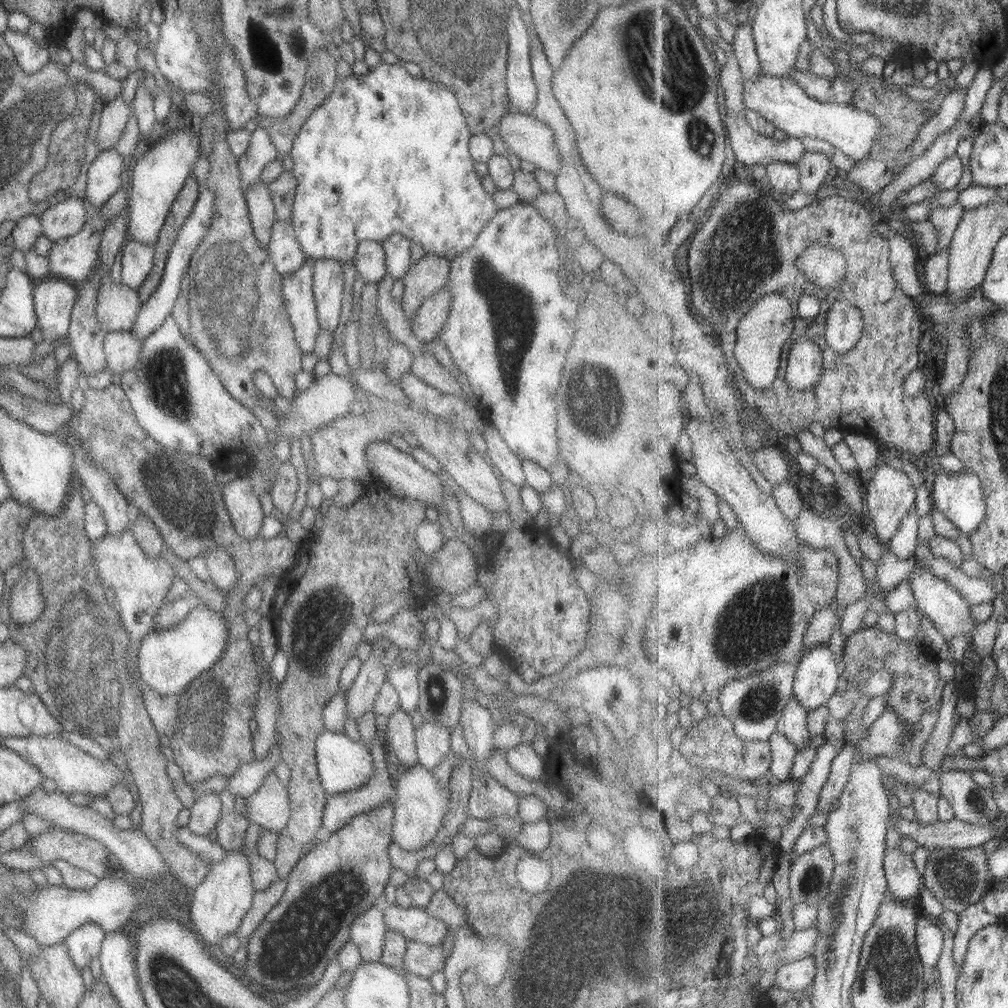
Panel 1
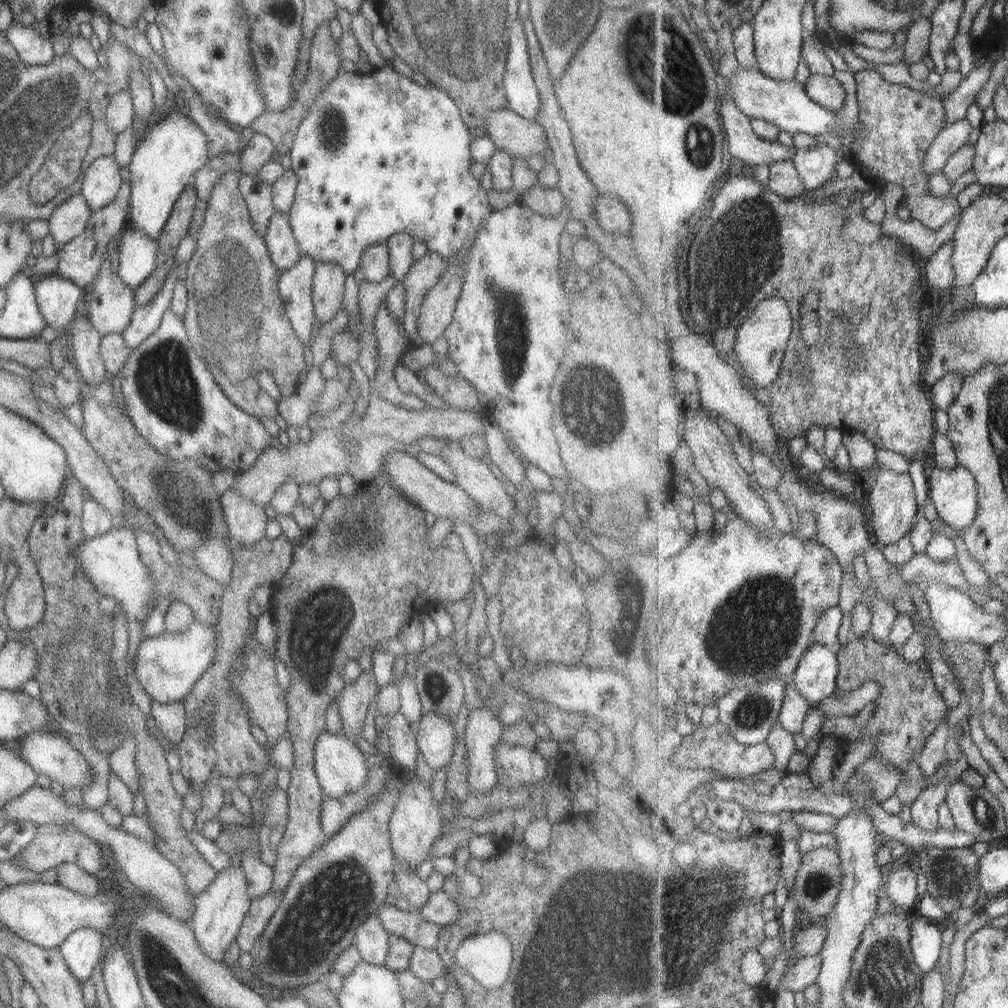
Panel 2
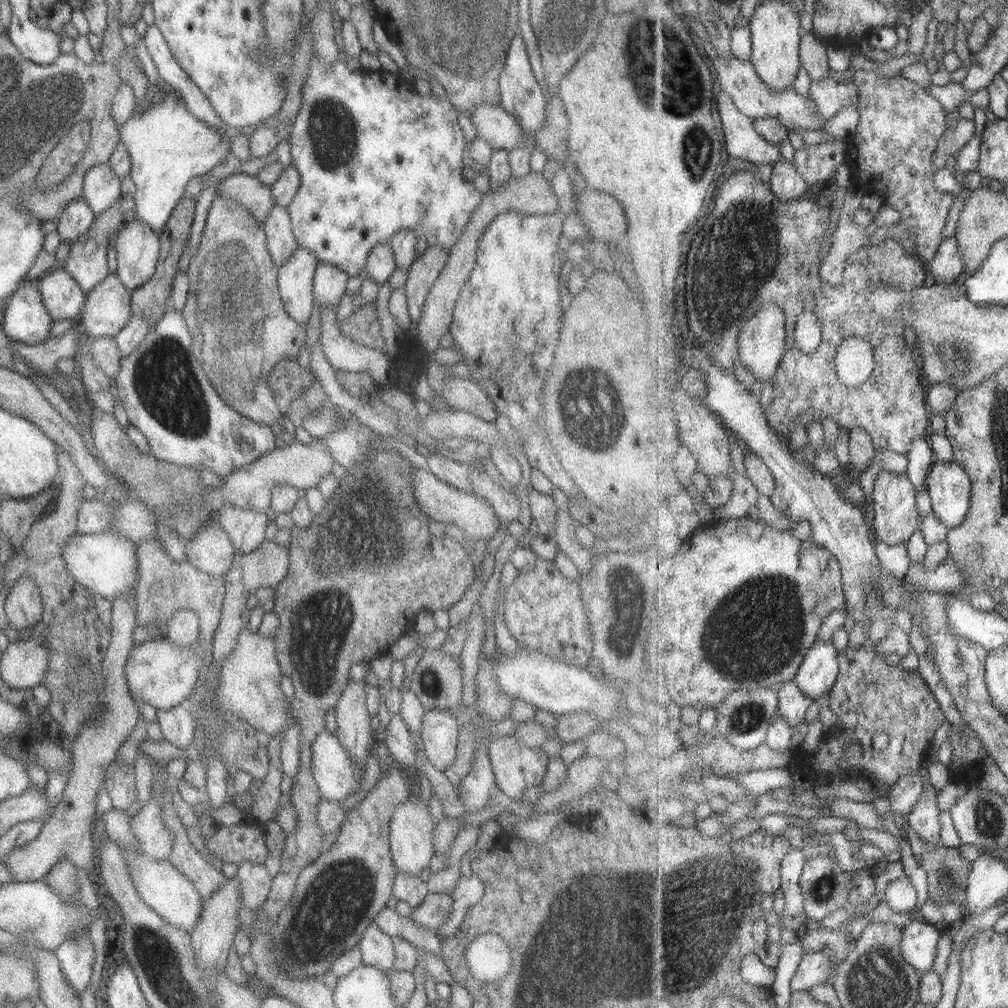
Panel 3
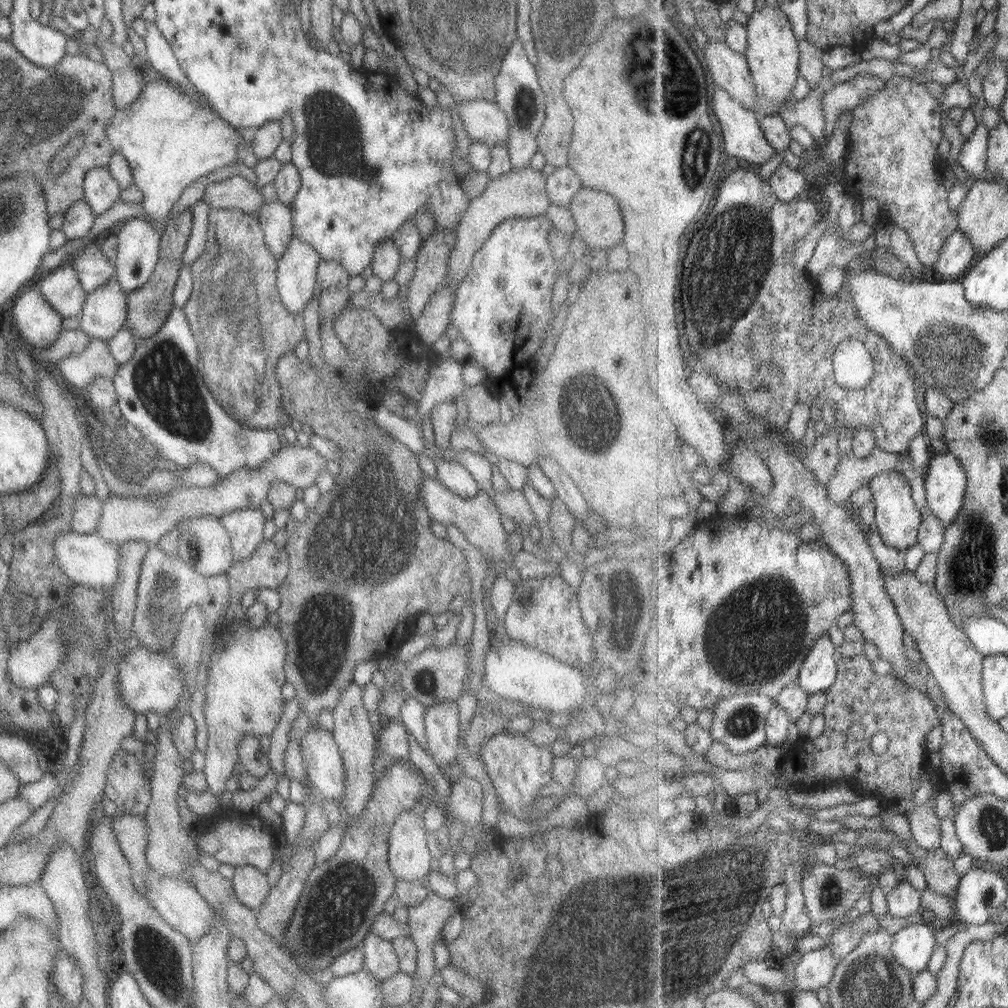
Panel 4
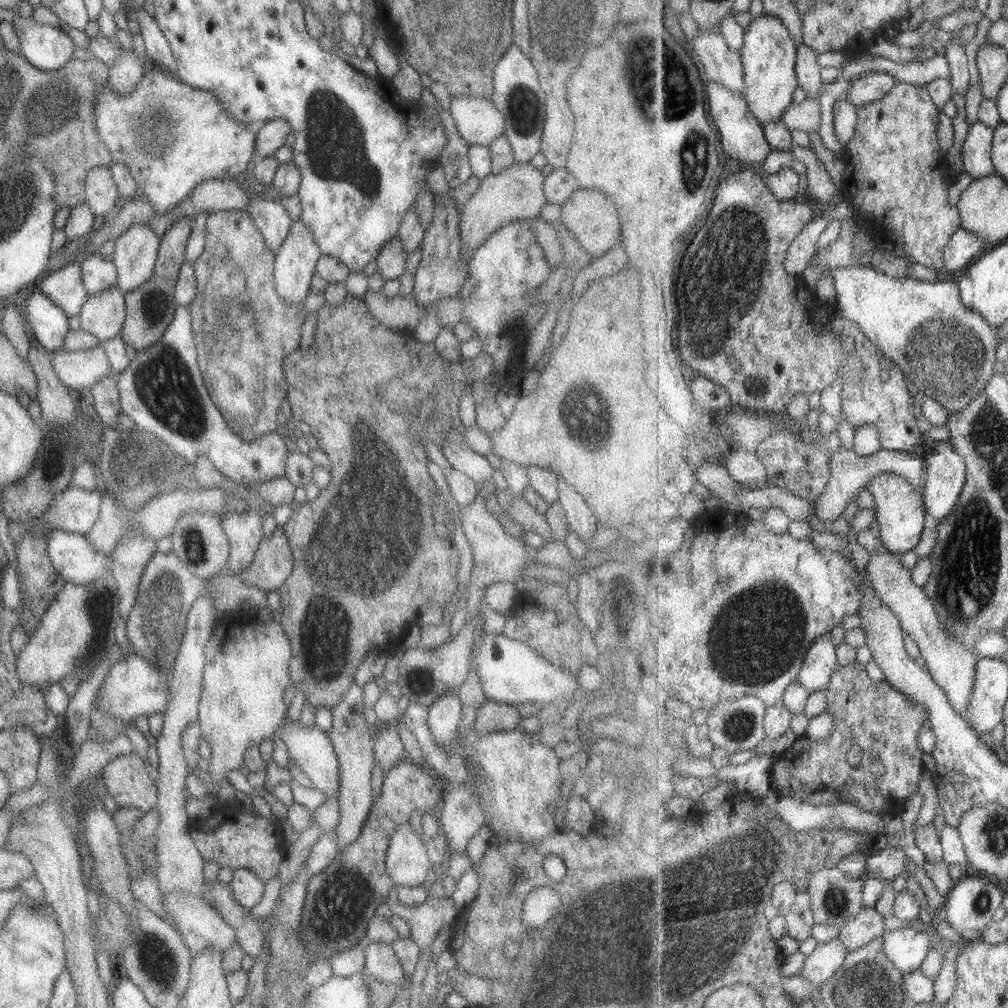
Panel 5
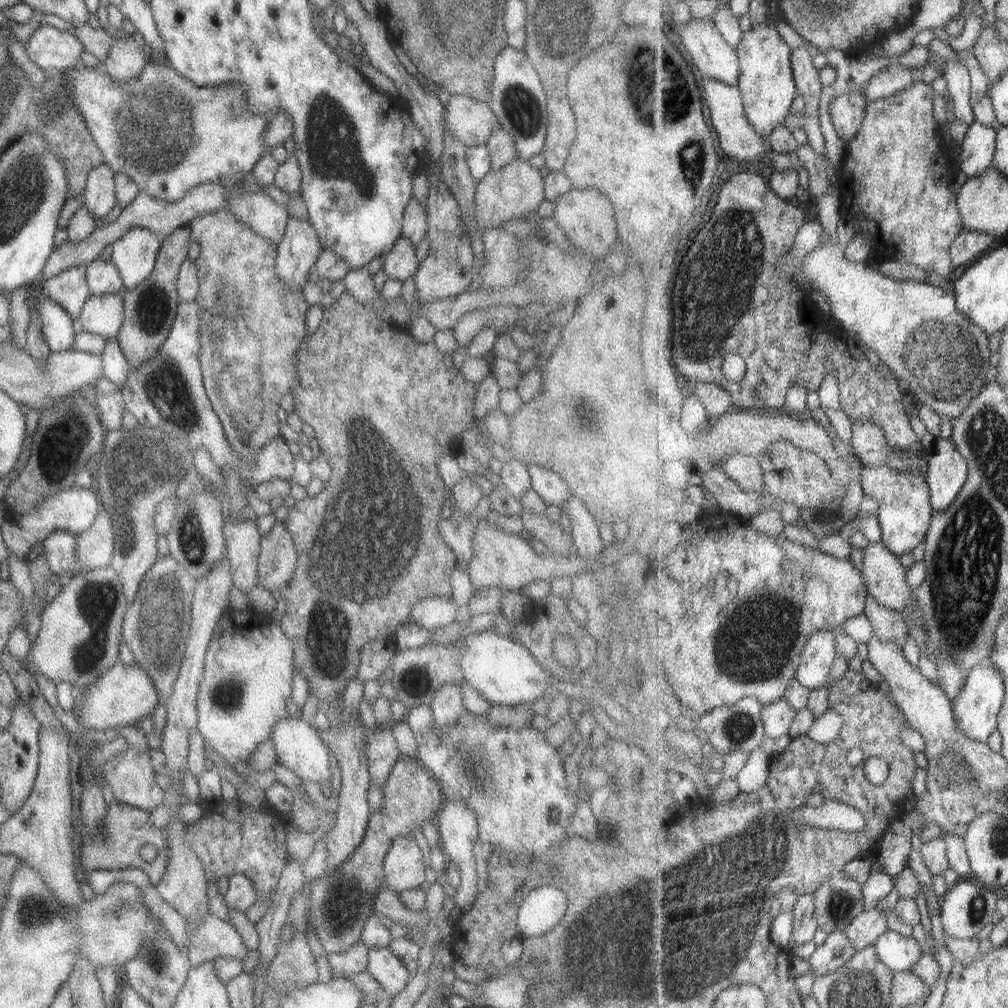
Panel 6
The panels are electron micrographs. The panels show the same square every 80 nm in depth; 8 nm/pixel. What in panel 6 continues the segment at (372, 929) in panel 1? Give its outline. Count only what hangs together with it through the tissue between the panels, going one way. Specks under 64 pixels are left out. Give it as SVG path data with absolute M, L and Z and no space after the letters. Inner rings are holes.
M388 947L368 948L367 971L392 999L407 984L410 974Z

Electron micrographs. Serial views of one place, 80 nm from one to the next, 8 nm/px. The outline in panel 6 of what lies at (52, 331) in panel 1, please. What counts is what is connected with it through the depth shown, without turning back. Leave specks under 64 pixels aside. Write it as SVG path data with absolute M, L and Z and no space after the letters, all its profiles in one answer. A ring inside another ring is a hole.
M82 265L72 266L51 278L39 280L36 285L40 285L43 294L63 308L72 320L78 317L81 306L91 295Z

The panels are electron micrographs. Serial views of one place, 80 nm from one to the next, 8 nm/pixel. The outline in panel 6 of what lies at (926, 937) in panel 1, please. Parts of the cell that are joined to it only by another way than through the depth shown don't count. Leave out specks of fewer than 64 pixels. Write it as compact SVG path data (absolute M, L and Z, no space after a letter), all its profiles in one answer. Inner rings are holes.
M893 930L885 932L874 946L883 964L895 973L911 971L925 954L915 936L905 938Z

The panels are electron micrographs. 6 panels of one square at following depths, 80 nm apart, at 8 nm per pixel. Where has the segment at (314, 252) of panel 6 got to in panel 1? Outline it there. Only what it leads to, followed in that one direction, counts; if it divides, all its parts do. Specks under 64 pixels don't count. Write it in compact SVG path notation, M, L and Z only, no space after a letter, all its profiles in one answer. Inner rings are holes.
M305 259L293 272L282 277L280 293L294 342L302 354L315 348L319 327L312 295L312 259Z

